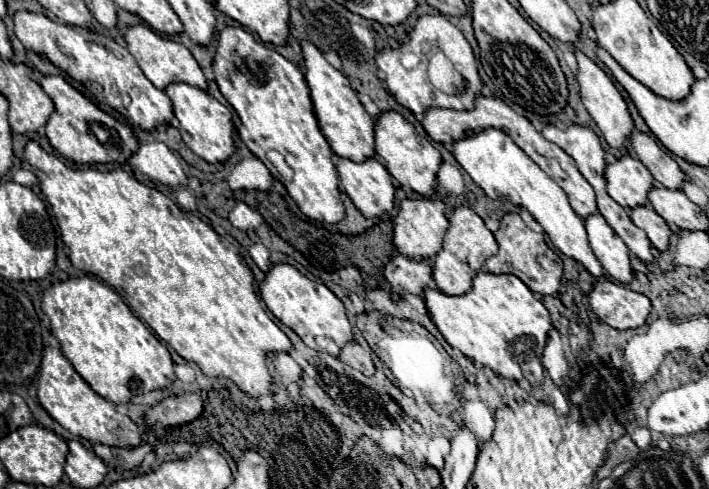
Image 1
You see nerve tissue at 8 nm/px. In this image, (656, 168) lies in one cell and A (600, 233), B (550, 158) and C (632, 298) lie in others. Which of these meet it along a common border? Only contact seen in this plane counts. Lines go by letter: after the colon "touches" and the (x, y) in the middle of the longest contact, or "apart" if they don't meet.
A: apart
B: apart
C: apart

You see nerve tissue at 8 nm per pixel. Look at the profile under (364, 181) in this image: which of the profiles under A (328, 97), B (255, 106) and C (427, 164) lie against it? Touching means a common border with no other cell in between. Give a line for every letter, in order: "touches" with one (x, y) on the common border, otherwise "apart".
A: touches (354, 160)
B: touches (337, 174)
C: touches (387, 170)

